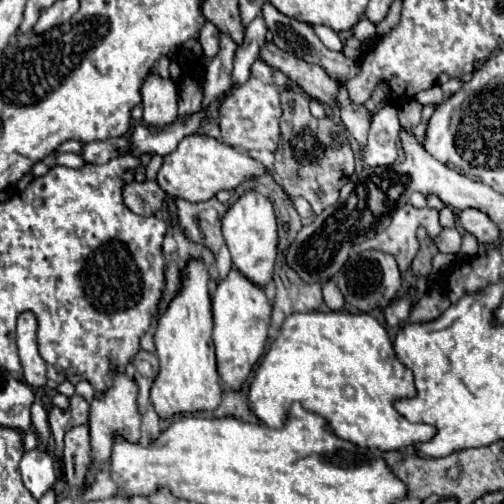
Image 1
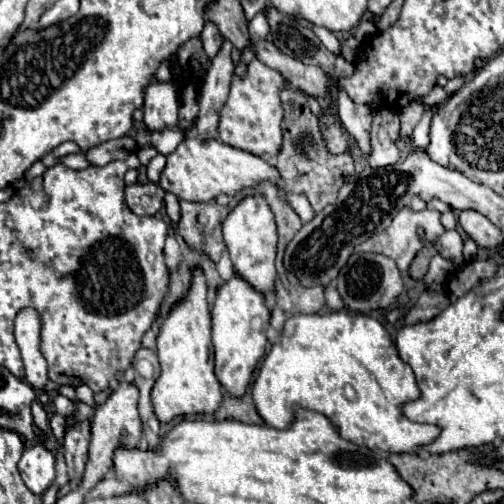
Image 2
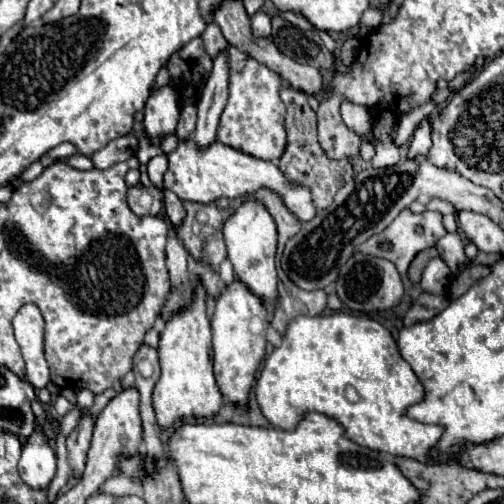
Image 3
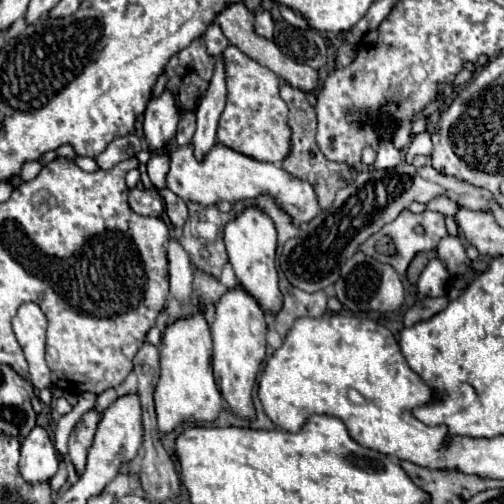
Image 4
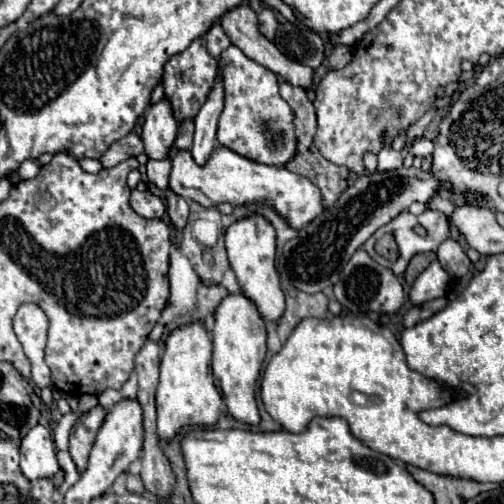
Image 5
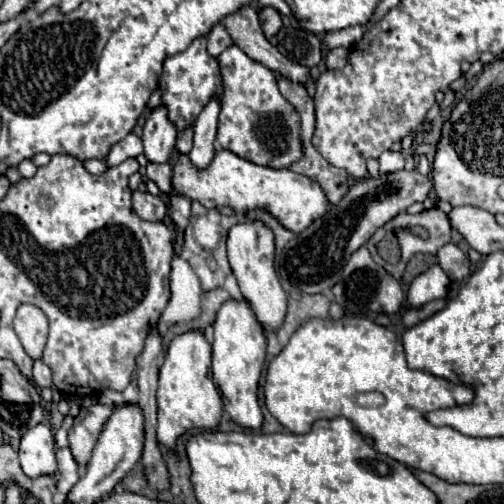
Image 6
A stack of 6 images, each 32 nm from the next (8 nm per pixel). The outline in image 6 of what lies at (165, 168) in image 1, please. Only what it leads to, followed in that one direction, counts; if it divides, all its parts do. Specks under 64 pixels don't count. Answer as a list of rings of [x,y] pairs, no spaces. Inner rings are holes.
[[[224,148],[216,150],[208,168],[196,168],[188,154],[178,154],[172,168],[172,190],[188,200],[200,202],[204,208],[218,208],[224,204],[232,206],[236,212],[264,208],[292,232],[302,232],[308,228],[308,224],[312,224],[312,220],[320,218],[330,208],[322,188],[312,178],[290,172],[288,168],[276,170],[252,164],[250,160],[240,158]]]

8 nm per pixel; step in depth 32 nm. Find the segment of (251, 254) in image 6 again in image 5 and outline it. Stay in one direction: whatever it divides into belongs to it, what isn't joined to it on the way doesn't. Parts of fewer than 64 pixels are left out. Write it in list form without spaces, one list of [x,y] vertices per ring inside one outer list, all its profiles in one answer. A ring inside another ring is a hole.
[[[252,212],[252,214],[236,220],[234,224],[230,224],[226,228],[224,240],[226,240],[228,260],[230,260],[232,270],[236,272],[240,290],[256,304],[256,308],[264,320],[276,322],[284,312],[284,294],[280,290],[280,280],[278,280],[276,266],[274,266],[274,256],[276,256],[274,226],[260,214]]]

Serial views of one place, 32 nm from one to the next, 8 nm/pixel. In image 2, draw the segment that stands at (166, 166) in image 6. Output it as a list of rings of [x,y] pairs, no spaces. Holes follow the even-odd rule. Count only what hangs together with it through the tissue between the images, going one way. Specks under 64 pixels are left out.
[[[156,156],[156,158],[152,158],[150,160],[150,164],[148,164],[148,180],[150,182],[158,182],[158,176],[160,176],[160,168],[164,168],[164,156]]]

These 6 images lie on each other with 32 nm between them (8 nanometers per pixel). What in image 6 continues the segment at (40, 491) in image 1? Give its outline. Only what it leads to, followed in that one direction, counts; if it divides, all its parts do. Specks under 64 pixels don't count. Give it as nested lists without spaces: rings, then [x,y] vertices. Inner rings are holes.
[[[38,424],[34,428],[30,428],[24,436],[22,436],[22,442],[20,442],[20,466],[24,470],[24,474],[28,478],[38,478],[38,476],[54,476],[58,464],[56,464],[56,442],[54,442],[54,434],[50,430],[50,426],[46,424]]]

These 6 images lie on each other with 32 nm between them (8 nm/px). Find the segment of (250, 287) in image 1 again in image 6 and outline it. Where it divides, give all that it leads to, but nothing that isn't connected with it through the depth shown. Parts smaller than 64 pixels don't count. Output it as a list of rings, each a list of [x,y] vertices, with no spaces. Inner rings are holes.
[[[226,300],[216,314],[214,322],[214,348],[212,348],[212,374],[222,396],[228,400],[226,412],[230,418],[246,428],[258,428],[262,424],[262,412],[258,406],[258,382],[266,360],[266,332],[258,322],[252,306],[246,300]]]

